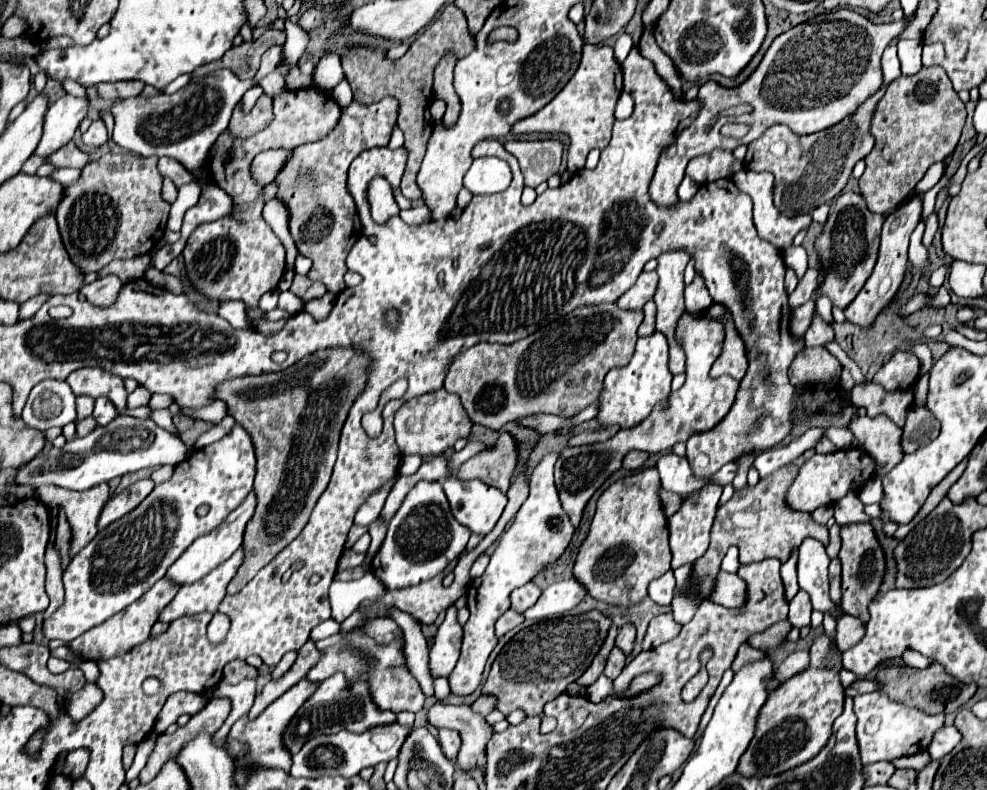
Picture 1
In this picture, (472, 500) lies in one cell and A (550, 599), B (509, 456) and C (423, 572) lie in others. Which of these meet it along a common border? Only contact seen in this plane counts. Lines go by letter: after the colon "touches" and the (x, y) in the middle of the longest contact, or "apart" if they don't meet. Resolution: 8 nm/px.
A: apart
B: touches (481, 481)
C: touches (451, 510)

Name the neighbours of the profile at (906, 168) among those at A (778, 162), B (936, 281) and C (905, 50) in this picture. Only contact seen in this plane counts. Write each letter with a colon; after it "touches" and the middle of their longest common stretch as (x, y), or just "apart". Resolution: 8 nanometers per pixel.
A: touches (874, 113)
B: apart
C: touches (911, 74)

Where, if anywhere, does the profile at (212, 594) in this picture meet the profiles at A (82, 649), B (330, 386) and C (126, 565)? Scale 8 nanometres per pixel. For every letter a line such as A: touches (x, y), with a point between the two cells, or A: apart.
A: touches (168, 603)
B: touches (237, 570)
C: apart

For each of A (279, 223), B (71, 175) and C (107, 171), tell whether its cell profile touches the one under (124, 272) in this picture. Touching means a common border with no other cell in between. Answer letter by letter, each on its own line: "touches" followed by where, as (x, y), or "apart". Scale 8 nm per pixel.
A: apart
B: apart
C: touches (123, 259)

